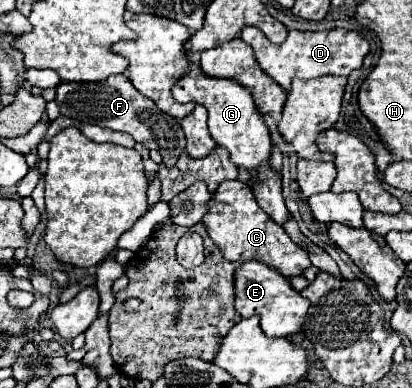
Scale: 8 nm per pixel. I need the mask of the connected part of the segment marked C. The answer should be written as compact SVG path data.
M227 180L221 182L219 188L213 192L213 200L209 200L209 212L203 220L209 238L221 248L225 260L233 264L243 264L249 260L259 260L269 266L275 266L283 276L299 276L303 274L309 264L309 254L299 248L289 234L277 226L255 202L251 186L241 180Z

